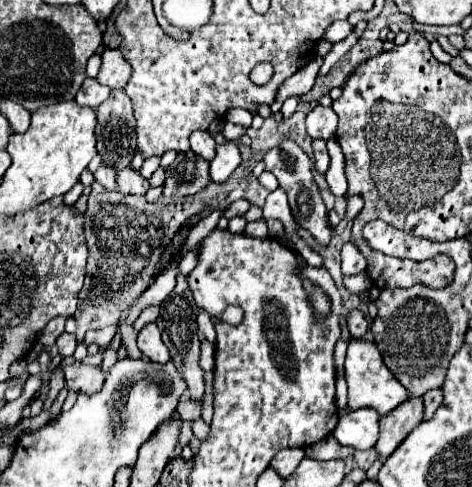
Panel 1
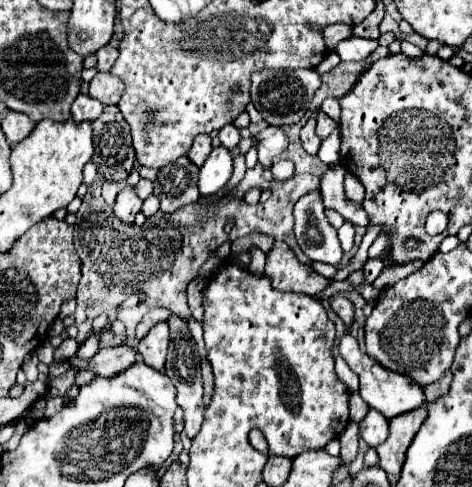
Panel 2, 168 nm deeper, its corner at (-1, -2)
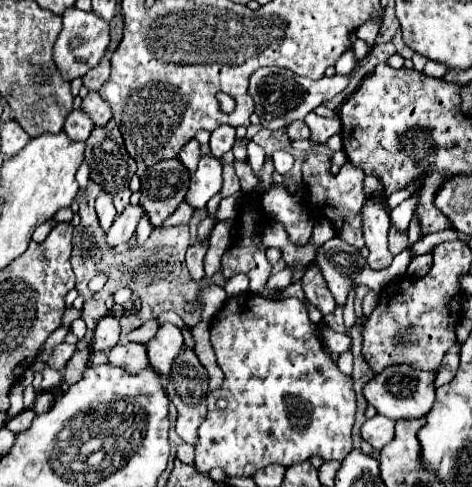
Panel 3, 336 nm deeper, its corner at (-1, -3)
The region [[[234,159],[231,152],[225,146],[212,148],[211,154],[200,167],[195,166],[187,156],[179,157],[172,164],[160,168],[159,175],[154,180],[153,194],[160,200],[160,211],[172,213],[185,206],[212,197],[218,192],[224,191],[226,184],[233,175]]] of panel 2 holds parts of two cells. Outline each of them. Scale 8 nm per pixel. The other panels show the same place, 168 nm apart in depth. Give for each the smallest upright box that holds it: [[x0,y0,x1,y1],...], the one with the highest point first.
[[198,145,234,199],[152,156,203,213]]

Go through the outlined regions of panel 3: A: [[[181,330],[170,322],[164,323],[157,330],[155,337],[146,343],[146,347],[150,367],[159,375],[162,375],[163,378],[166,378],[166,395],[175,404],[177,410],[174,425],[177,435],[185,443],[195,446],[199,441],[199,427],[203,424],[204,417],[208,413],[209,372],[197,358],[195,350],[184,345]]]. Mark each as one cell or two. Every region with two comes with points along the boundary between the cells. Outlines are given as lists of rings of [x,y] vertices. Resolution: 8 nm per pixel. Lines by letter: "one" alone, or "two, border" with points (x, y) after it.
A: two, border (184, 345), (172, 362), (166, 378)

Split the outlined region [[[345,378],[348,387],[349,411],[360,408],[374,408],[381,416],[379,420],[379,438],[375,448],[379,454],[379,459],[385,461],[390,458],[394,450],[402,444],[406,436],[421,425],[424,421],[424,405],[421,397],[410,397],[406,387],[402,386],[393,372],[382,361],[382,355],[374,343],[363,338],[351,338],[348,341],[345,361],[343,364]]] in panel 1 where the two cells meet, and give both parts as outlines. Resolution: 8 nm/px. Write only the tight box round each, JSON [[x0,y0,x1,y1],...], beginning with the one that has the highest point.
[[342,338,411,417],[375,397,424,459]]

